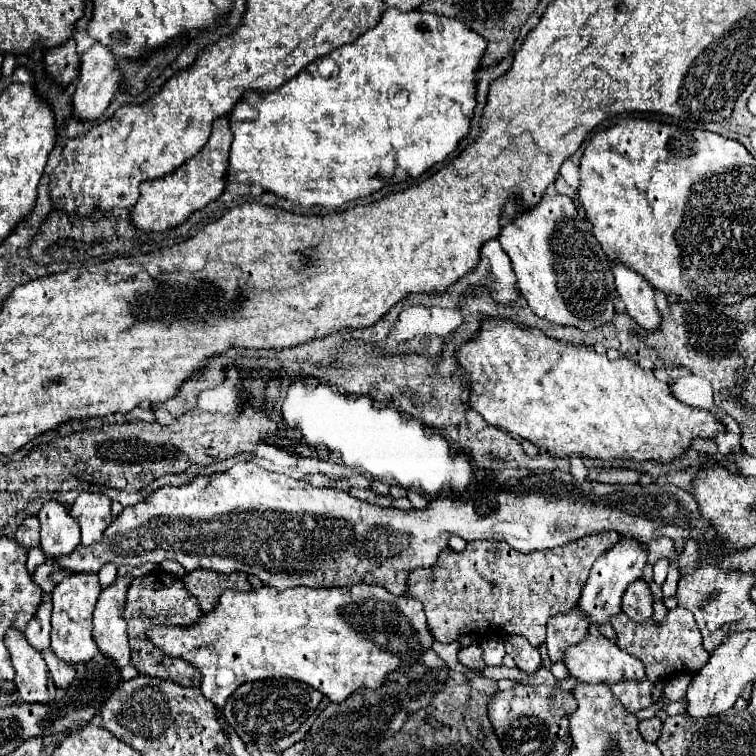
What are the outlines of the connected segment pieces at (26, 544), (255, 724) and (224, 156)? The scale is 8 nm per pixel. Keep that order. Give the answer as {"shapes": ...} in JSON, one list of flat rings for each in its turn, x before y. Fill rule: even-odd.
{"shapes":[[[28,516,22,526,16,530,14,534,14,540,18,540,18,544,26,550,34,548,40,544,40,524,38,524,38,518,36,516]],[[258,680,252,684,242,684,236,688,236,692,232,692,232,696,226,700,224,716,228,724,234,726,242,742,252,742,258,748,264,748,296,732,306,718,314,714,322,698,324,696,318,690,296,680]],[[220,116,214,122,210,140,194,158,184,162,176,172,162,176,158,180,148,180,140,186,140,198,132,210,134,226,140,230,148,230,148,232,162,232,162,230,178,226,192,212,216,200,224,192,224,186,226,186,230,144,232,144,232,132,228,126,228,116]]]}

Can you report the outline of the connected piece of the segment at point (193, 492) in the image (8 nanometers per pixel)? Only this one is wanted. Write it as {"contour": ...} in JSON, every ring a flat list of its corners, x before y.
{"contour":[[238,462,230,468,230,472,206,478,200,476,194,482,178,488,164,486,156,490,148,500,124,508,124,512,114,518,114,522,104,532,102,542,90,546,80,544,74,552,60,556,56,562,62,568,74,572,98,572,108,562,116,566,142,566,146,562,160,564,164,560,176,560,186,568,186,572,198,568,210,568,222,574,244,572,258,576,264,586,274,586,278,590,296,586,348,588,364,582,372,586,382,586,394,596,404,596,408,588,408,574,414,568,430,568,432,564,436,564,438,554,448,546,450,536,460,536,466,542,508,542,514,550,520,552,564,546,568,542,606,530,614,530,620,536,630,536,644,544,666,536,674,540,676,552,684,552,688,540,706,544,720,542,716,526,702,516,694,496,672,484,612,486,590,480,578,482,570,472,554,470,526,478,522,482,522,488,524,492,508,490,500,494,480,494,476,506,472,500,464,502,458,498,434,498,424,510,402,512,396,508,380,508,376,504,356,500,348,492,336,488,314,488,308,482,268,472,254,462]]}

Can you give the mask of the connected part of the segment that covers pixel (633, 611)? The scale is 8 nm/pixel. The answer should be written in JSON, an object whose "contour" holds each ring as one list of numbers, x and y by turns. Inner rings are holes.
{"contour":[[644,580,632,582,622,596,622,612,636,624,644,624,652,616,652,604,652,592]]}

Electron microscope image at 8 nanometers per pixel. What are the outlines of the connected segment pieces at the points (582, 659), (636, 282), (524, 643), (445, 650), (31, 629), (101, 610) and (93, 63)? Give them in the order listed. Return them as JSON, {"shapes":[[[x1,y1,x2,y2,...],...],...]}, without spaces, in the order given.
{"shapes":[[[588,634,580,644,568,648,566,660,564,660,570,676,574,676,580,682,586,684,616,684,620,680,644,680,646,672,644,672,644,664,634,658,632,654,620,650,614,642,610,642,608,638,604,638,602,634]],[[614,262,610,266,616,278,616,290,620,294,620,300,624,302,626,314,634,318,634,322,646,332,658,332,660,310,656,308,656,302,654,302,654,290,636,272,624,268,624,264]],[[508,636,504,644,506,644,506,654,510,654,514,658,516,666,522,672,534,674,540,668,540,664,542,664,540,652,524,636]],[[434,640,432,649,446,662,450,669,463,674,474,672,468,668,464,668,464,666,458,662,458,653,460,650,460,643,458,641,445,645]],[[46,596,44,602,40,604,36,616,28,622,28,626,24,630,24,638,38,652,50,648,50,614,52,614,52,600,50,600,50,596]],[[116,578,116,582,102,590,94,610,94,640,98,650,116,660,116,668,130,662,130,648,126,636,126,622,122,618,126,592,132,578]],[[94,44,80,56,80,72,78,72,78,86,72,94,72,116,80,122,96,120,108,108,114,92,120,88,120,72,116,70,116,58,104,44]]]}

